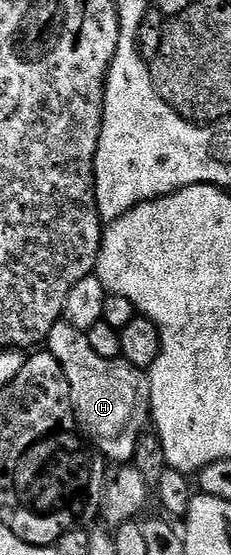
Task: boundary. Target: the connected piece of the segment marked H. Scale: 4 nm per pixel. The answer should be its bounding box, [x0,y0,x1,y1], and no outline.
[45,321,141,465]

